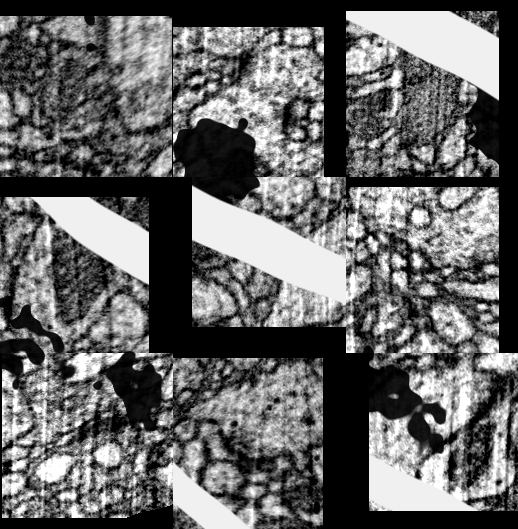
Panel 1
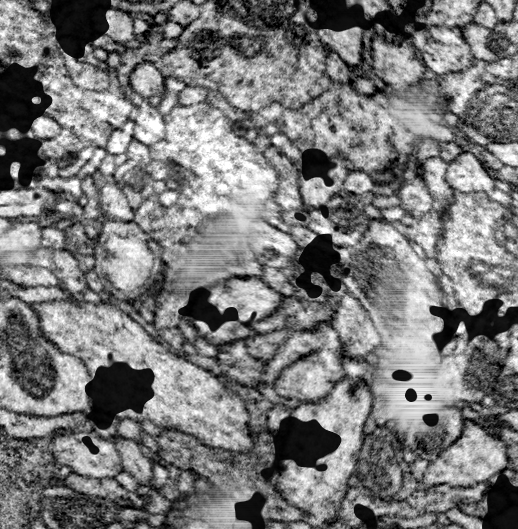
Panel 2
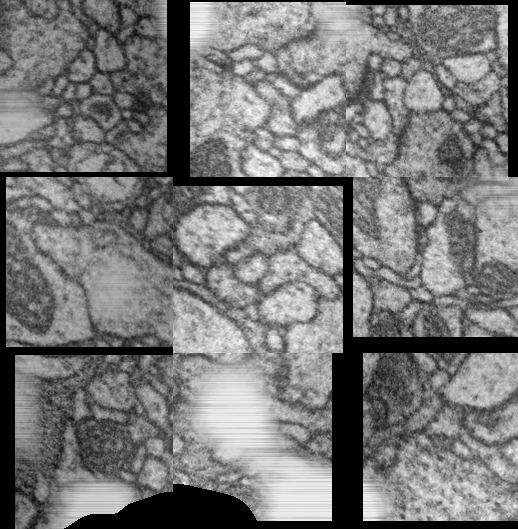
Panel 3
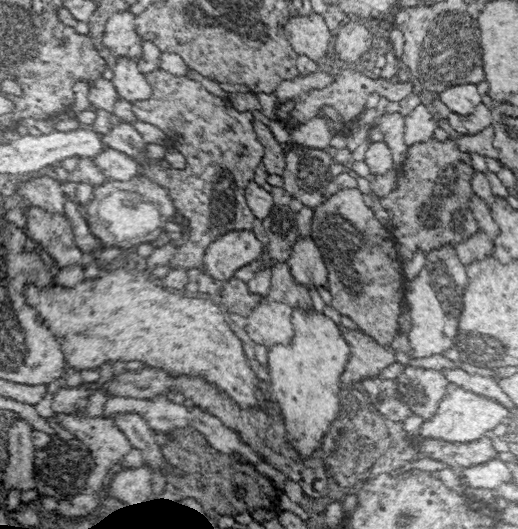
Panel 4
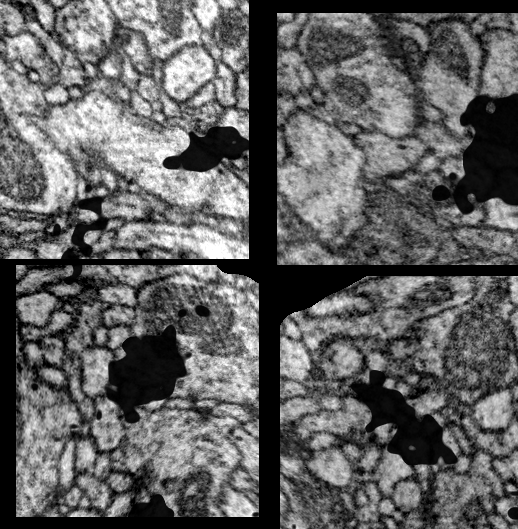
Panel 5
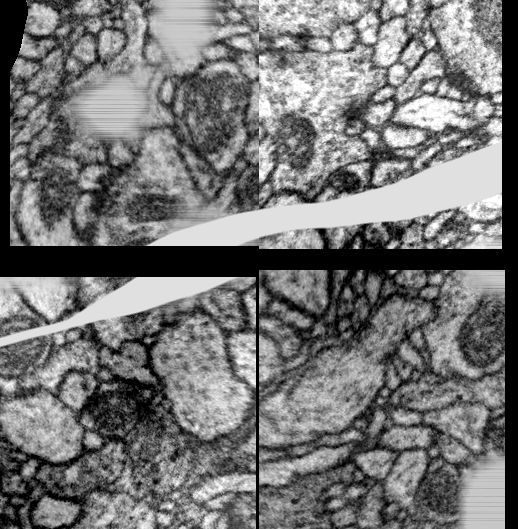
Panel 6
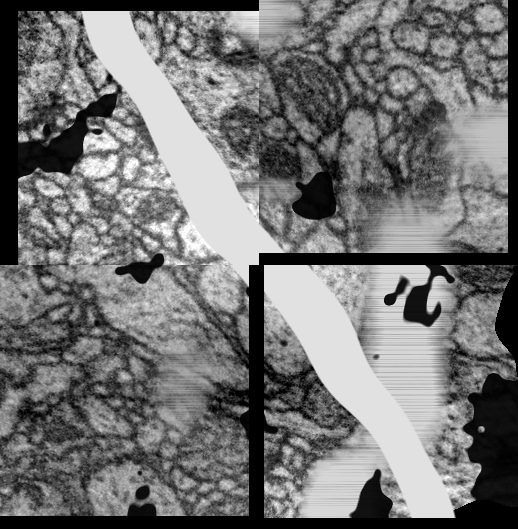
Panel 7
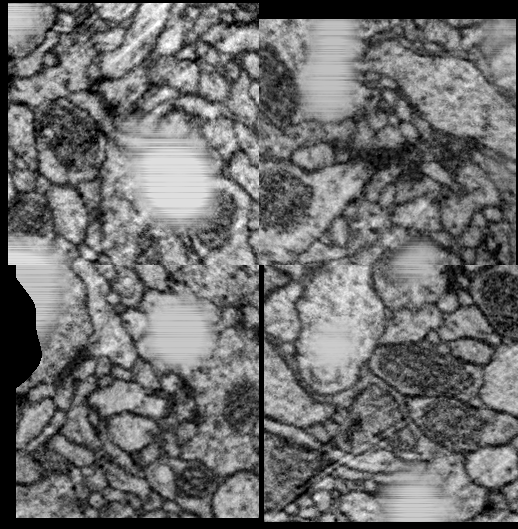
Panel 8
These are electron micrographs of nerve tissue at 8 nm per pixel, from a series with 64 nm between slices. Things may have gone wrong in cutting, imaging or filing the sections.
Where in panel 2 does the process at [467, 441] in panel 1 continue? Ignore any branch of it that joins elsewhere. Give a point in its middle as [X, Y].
[27, 376]

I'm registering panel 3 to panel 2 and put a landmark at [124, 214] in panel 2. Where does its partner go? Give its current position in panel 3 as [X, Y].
[96, 140]

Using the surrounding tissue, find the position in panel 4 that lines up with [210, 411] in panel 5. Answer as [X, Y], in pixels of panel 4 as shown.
[232, 96]

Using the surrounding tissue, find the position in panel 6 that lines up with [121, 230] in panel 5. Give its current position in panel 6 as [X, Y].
[407, 428]

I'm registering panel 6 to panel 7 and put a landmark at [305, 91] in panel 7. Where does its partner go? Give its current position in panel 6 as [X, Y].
[218, 106]

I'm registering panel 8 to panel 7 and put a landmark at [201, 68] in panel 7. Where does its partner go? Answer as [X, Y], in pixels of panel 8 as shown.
[223, 345]

